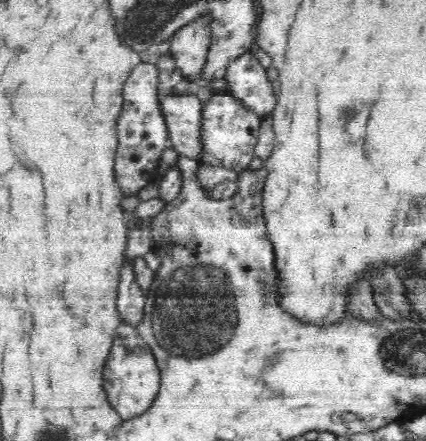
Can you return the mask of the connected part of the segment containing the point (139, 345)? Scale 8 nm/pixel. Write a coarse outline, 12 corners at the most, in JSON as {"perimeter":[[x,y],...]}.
{"perimeter":[[128,324],[103,375],[123,423],[150,413],[162,391],[155,355]]}

